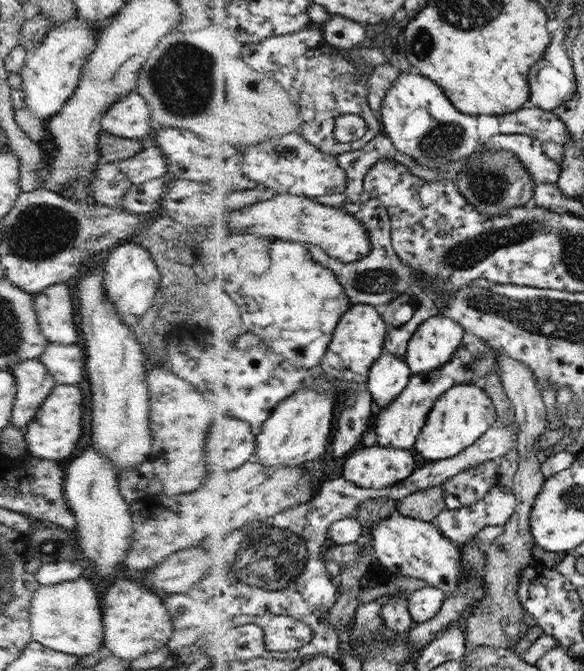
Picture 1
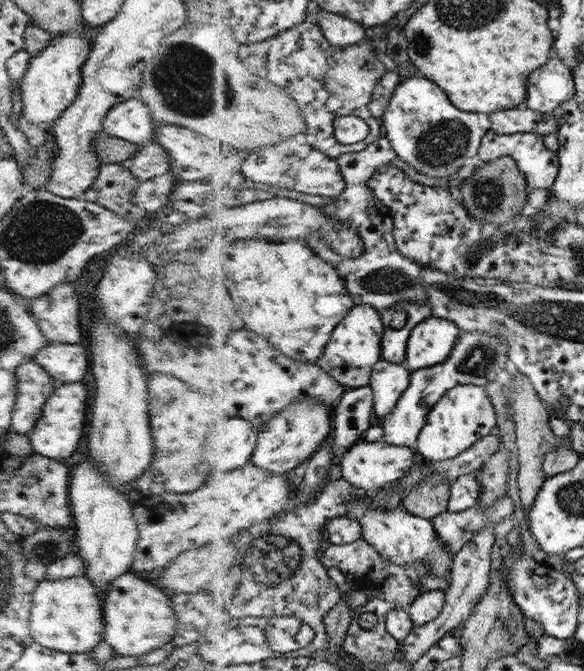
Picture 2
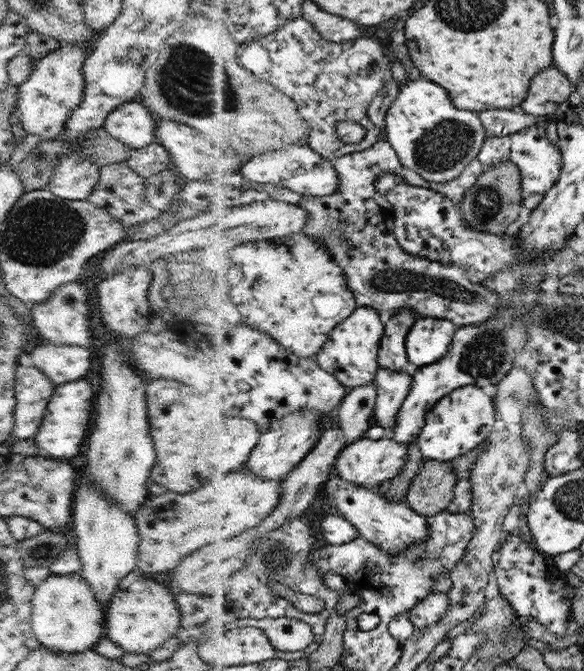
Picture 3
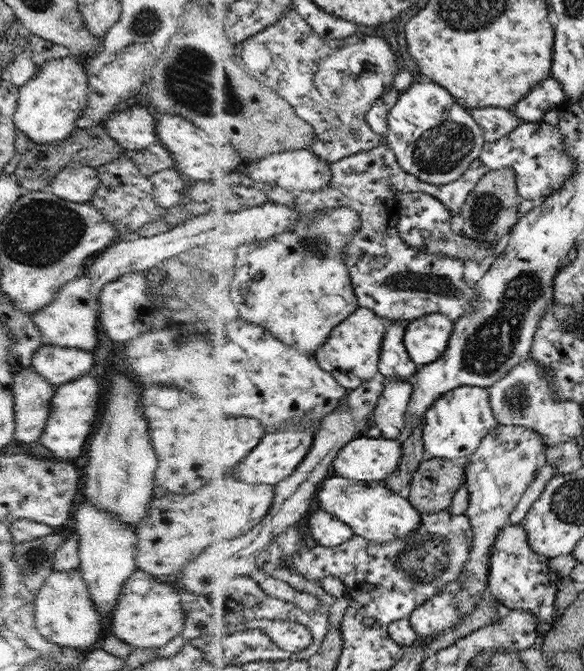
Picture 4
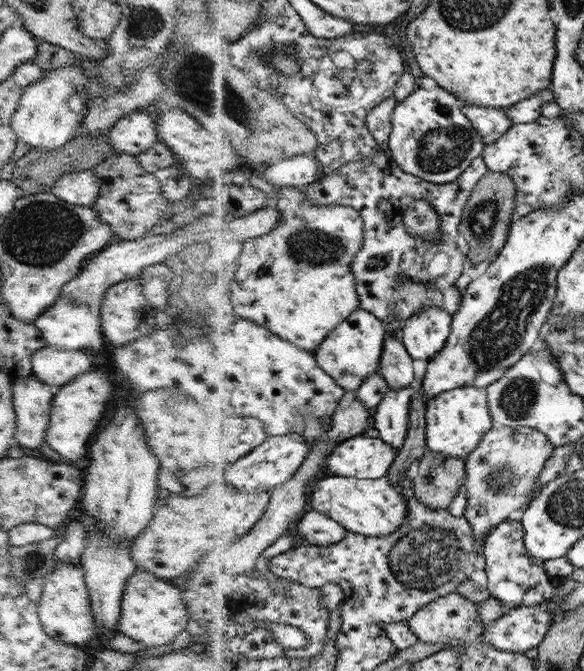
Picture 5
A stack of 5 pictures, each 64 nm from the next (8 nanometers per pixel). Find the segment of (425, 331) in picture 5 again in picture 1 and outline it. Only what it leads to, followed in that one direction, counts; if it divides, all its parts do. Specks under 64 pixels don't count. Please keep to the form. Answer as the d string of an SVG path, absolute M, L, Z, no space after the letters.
M440 315L422 323L405 356L413 374L434 372L450 364L462 347L464 333L462 324L452 317Z

